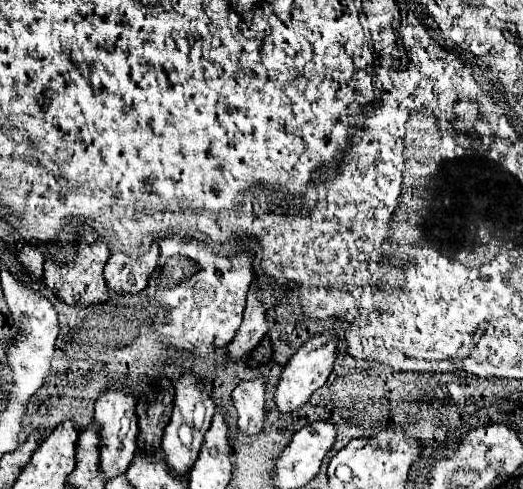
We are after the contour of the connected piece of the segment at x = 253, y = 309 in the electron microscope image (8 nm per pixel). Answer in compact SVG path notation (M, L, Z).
M253 285L253 293L247 295L247 303L245 303L245 311L243 311L243 323L241 323L239 331L235 333L231 345L227 347L227 359L229 361L241 361L243 357L247 357L267 333L265 309L259 303L259 297L255 291L257 291L257 285Z

